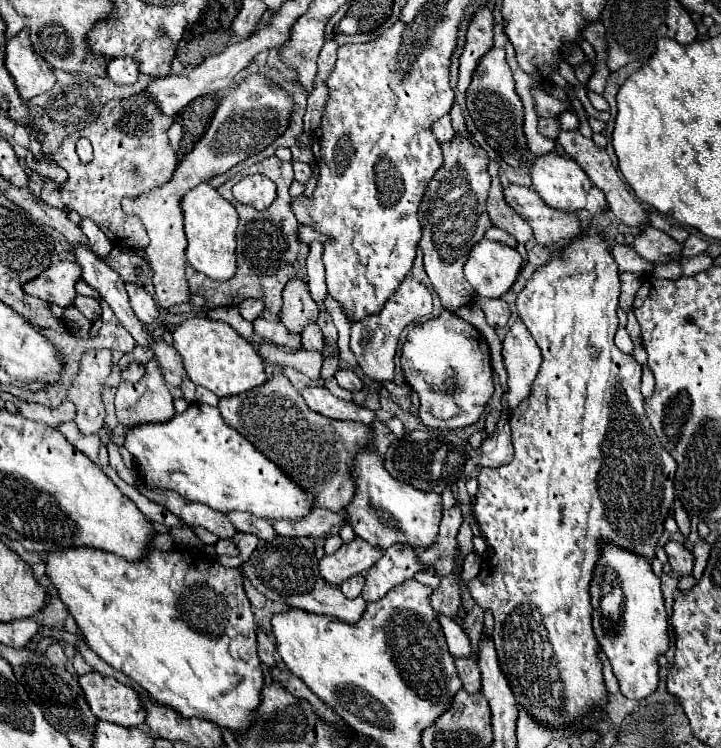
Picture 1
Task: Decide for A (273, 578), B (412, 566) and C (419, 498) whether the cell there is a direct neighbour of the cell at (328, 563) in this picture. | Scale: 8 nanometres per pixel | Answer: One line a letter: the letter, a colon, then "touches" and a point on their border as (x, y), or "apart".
A: touches (322, 578)
B: touches (374, 562)
C: touches (370, 543)

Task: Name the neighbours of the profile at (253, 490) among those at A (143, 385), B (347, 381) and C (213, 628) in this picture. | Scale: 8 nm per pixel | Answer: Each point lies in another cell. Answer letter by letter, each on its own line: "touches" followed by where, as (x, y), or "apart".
A: touches (149, 423)
B: apart
C: apart

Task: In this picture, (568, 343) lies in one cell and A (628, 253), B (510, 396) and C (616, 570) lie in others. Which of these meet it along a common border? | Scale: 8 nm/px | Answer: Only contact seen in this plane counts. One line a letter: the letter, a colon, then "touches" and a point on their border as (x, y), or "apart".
A: touches (615, 262)
B: touches (539, 365)
C: touches (592, 578)

